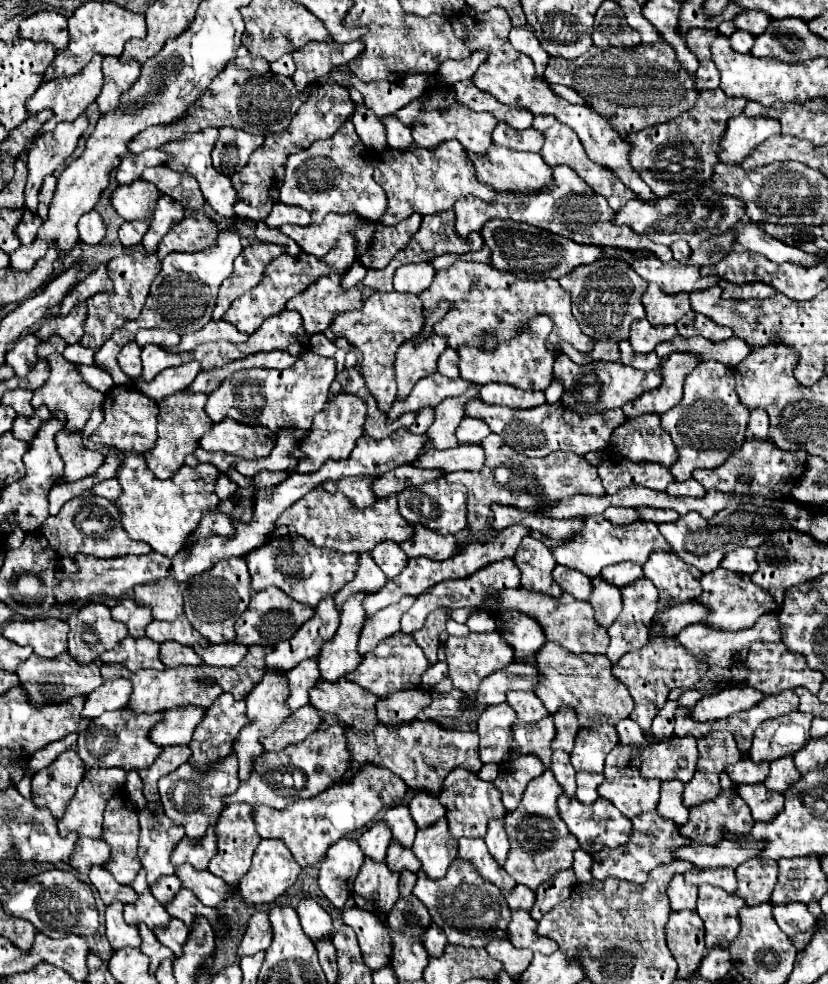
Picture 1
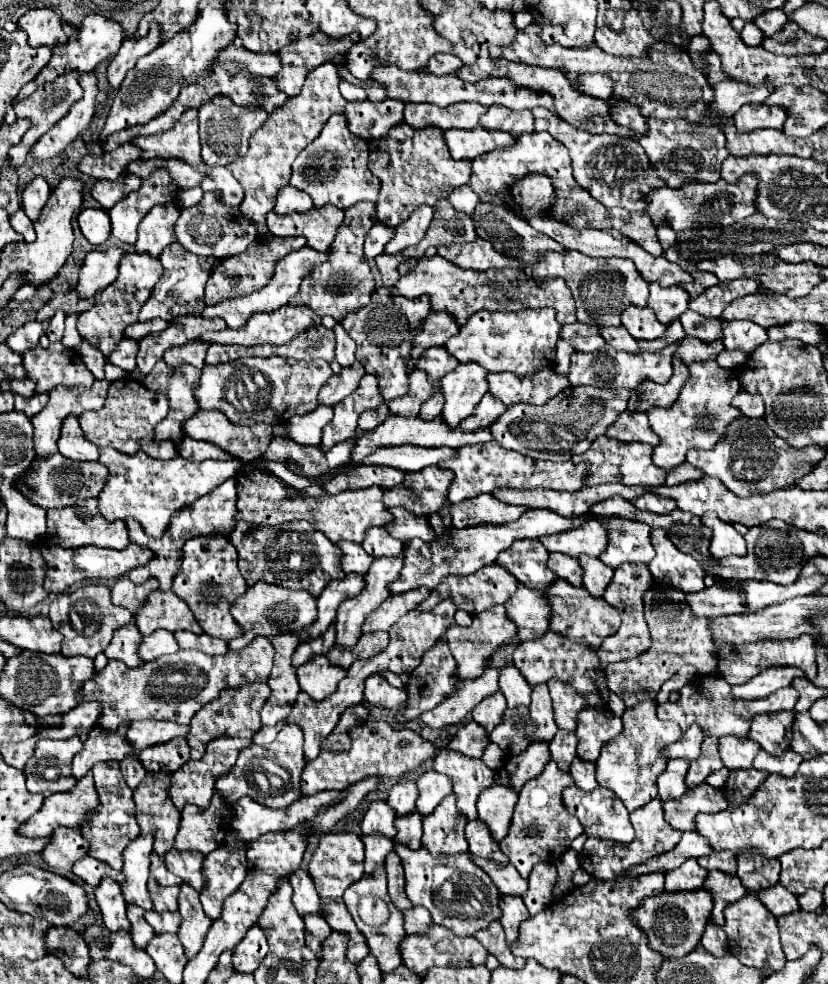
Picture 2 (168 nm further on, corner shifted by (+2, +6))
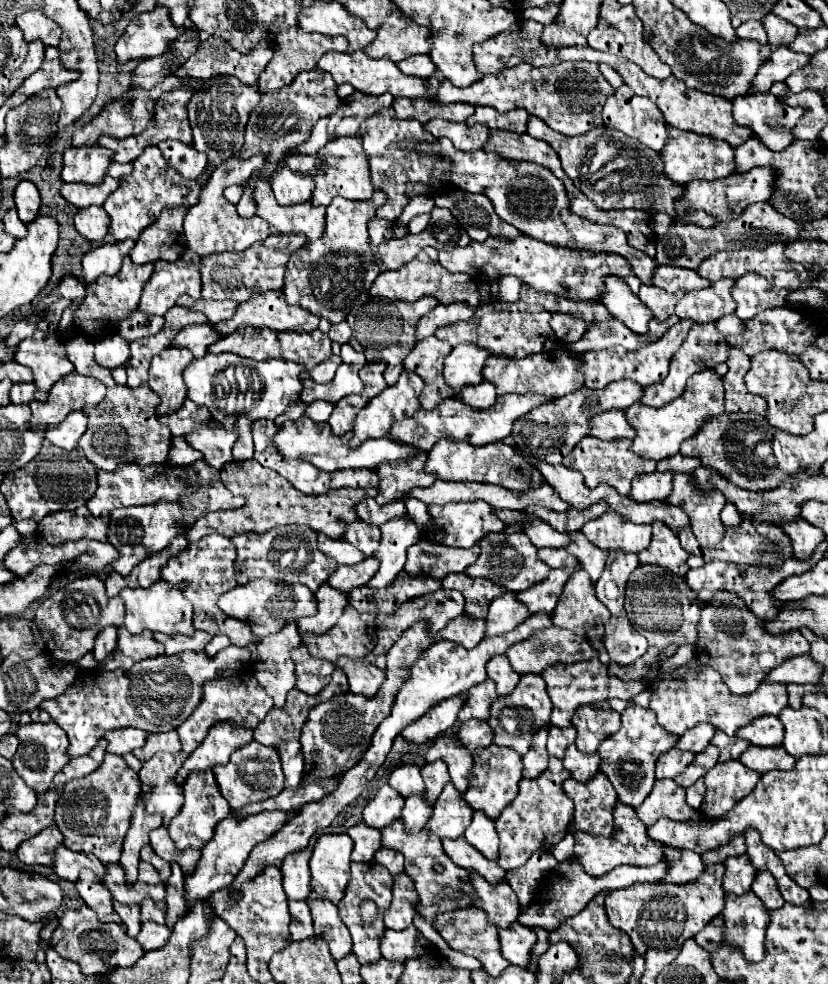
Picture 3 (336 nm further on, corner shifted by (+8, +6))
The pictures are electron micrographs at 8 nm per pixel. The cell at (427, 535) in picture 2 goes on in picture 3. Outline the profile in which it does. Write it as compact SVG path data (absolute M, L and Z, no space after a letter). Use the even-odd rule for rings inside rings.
M368 498L364 502L358 502L354 506L354 510L356 510L356 514L358 514L360 520L364 520L368 524L374 524L374 526L382 526L386 520L406 516L406 506L404 506L402 500L388 502L388 504L380 506L374 498Z

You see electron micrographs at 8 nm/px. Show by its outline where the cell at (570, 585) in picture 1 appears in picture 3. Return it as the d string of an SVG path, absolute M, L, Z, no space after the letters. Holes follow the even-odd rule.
M544 548L544 550L538 550L538 556L550 568L574 568L578 564L576 556L568 554L562 548Z

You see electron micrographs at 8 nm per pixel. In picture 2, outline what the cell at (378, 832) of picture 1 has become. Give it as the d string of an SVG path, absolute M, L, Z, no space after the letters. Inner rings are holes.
M372 802L364 820L362 820L362 836L382 834L394 838L394 810L386 802Z

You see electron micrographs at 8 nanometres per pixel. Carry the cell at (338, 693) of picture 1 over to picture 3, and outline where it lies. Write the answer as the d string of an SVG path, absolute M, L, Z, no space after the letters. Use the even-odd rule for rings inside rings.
M298 646L292 650L292 660L296 664L296 688L304 694L316 696L334 672L334 664L328 660L312 658L306 646Z

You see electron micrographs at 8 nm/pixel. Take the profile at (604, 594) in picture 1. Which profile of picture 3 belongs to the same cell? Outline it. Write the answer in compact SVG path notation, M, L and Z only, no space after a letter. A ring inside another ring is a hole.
M580 530L572 532L568 536L570 536L570 542L568 542L566 550L580 560L584 570L596 582L596 578L600 578L600 574L604 570L604 552L600 548L596 548L592 542L588 542L588 538L584 538L584 534Z

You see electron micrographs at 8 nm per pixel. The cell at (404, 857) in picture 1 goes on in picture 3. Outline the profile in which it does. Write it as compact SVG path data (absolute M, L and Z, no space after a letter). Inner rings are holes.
M414 794L406 798L404 810L402 810L402 818L406 824L406 830L422 830L426 826L426 822L432 816L432 806L426 802L424 794Z

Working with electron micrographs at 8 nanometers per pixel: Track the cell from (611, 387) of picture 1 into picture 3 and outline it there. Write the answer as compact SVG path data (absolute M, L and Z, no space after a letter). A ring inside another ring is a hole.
M680 320L678 324L668 328L668 332L660 340L650 342L640 350L624 350L622 346L616 346L612 350L604 350L604 352L586 352L584 362L580 364L580 370L584 370L584 378L586 378L584 386L586 388L606 388L610 382L630 378L630 380L634 380L634 382L638 382L638 384L642 384L646 388L650 384L656 384L656 382L664 380L666 374L668 374L670 358L680 348L680 344L686 340L692 324L694 322Z

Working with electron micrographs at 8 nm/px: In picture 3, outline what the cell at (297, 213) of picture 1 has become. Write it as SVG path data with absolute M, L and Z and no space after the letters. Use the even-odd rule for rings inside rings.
M282 166L272 176L272 190L274 190L276 200L282 206L288 206L288 204L298 204L298 202L310 200L314 182L312 182L312 176L292 172L290 168Z

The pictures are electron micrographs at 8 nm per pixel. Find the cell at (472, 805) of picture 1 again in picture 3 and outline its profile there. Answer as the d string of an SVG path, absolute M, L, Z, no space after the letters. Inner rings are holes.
M442 734L434 740L426 752L426 762L434 762L438 758L448 764L452 784L464 794L468 788L468 774L472 770L472 754L468 754L468 748L460 742L458 734Z

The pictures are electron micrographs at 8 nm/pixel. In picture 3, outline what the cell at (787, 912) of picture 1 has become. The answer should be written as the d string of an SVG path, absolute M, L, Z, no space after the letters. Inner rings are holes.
M760 870L754 878L754 884L752 884L752 892L764 902L764 906L768 910L776 910L780 906L784 906L784 898L776 886L776 880L774 876L768 872L768 870Z

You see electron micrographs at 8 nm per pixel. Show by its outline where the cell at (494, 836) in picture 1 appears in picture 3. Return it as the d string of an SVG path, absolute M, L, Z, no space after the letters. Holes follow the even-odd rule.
M490 744L482 752L474 754L474 766L470 774L470 784L464 794L464 800L474 808L474 810L484 810L492 820L500 816L500 812L516 798L518 794L518 782L522 778L522 756L512 750L512 748L502 748L496 744Z

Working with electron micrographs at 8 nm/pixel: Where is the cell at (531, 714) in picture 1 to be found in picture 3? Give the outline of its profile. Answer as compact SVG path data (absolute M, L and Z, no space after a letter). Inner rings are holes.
M504 654L492 658L486 664L486 672L488 672L488 678L496 682L496 690L498 690L500 696L510 694L516 688L518 680L520 680L520 676L512 670L512 666L510 666L510 662Z

